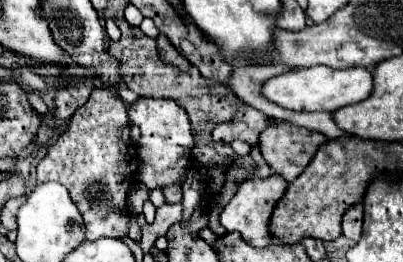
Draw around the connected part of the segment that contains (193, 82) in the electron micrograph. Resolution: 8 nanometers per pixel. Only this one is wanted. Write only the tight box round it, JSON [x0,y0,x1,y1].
[108,18,254,236]

